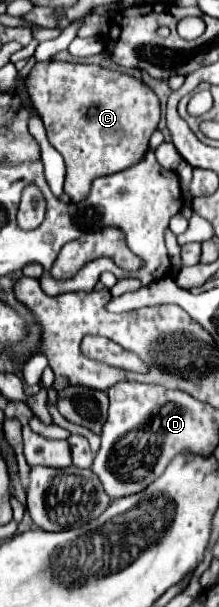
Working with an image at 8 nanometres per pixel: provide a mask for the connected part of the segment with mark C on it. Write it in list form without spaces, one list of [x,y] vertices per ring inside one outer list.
[[[59,59],[39,61],[33,65],[31,73],[25,79],[29,97],[39,111],[47,139],[49,143],[63,155],[67,165],[67,177],[65,177],[65,193],[71,197],[71,201],[81,201],[89,193],[91,181],[101,175],[111,175],[117,171],[123,171],[137,161],[143,159],[147,151],[149,137],[159,125],[161,119],[161,105],[159,97],[153,93],[149,85],[145,85],[141,79],[111,71],[101,65],[83,65],[83,63],[67,63]]]

